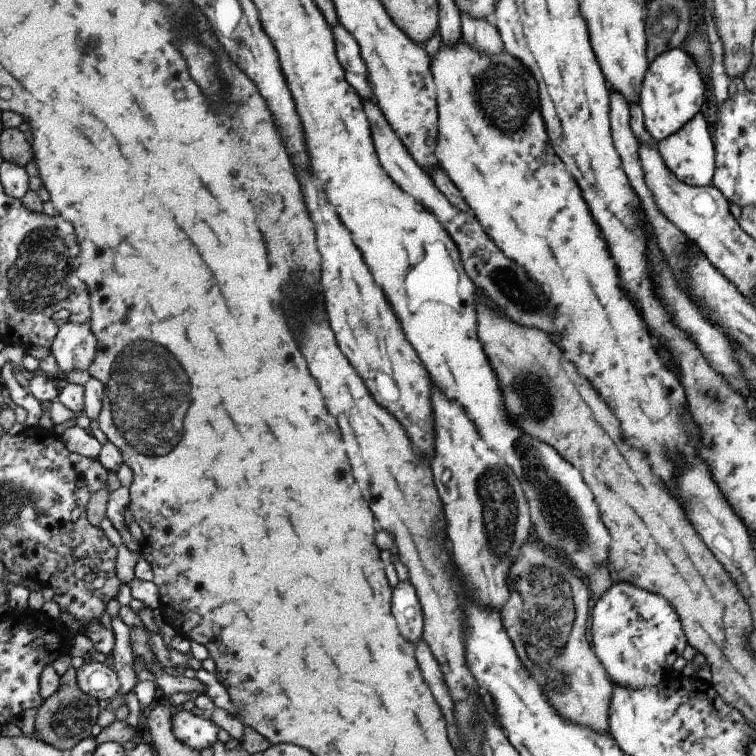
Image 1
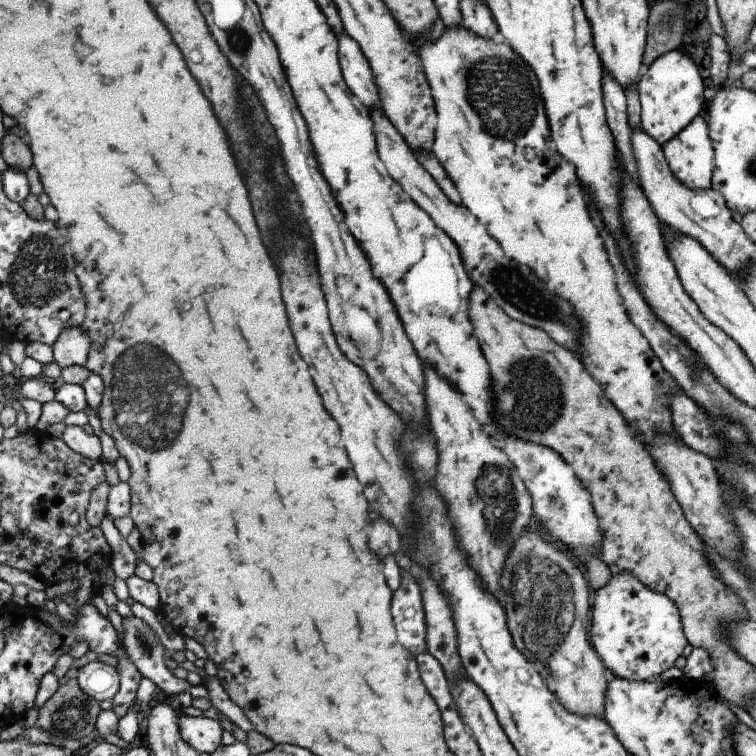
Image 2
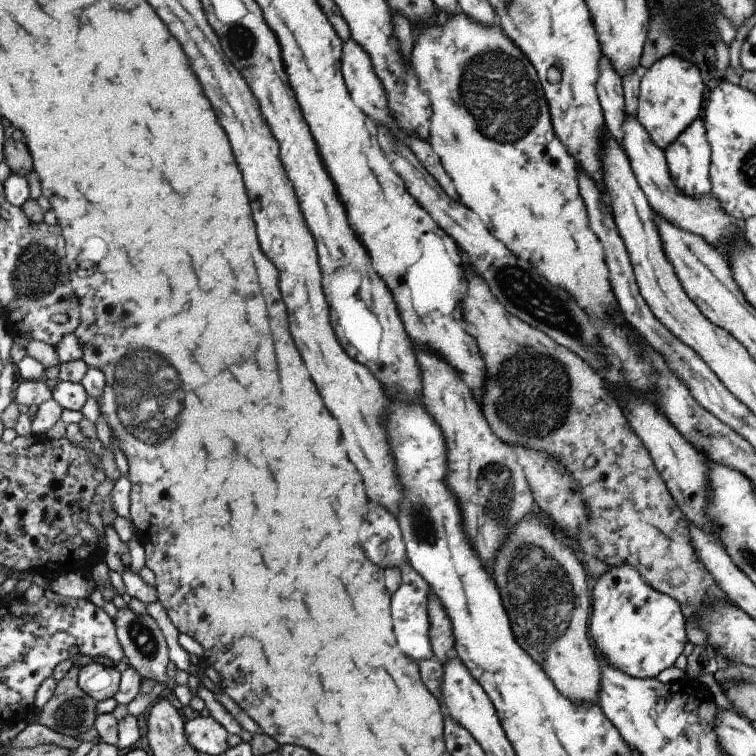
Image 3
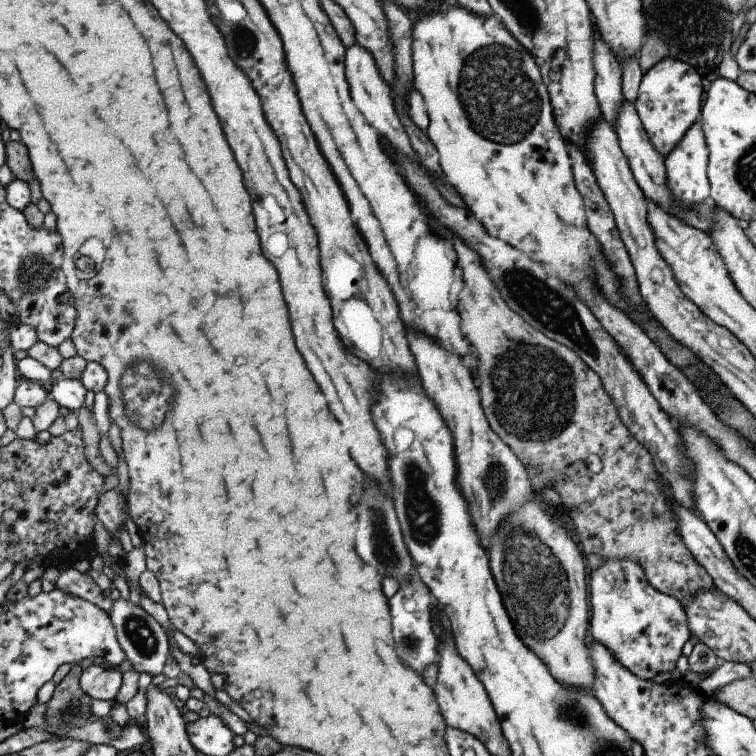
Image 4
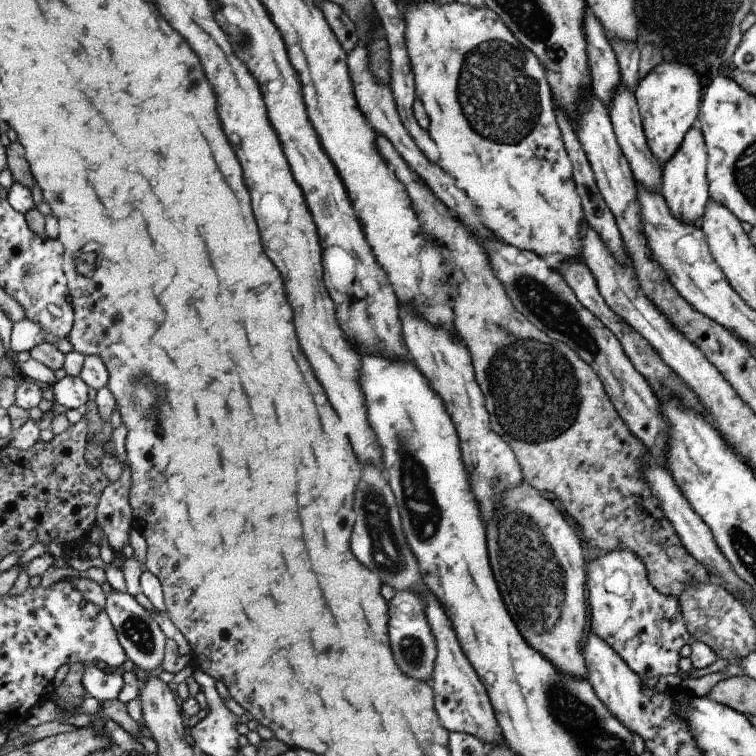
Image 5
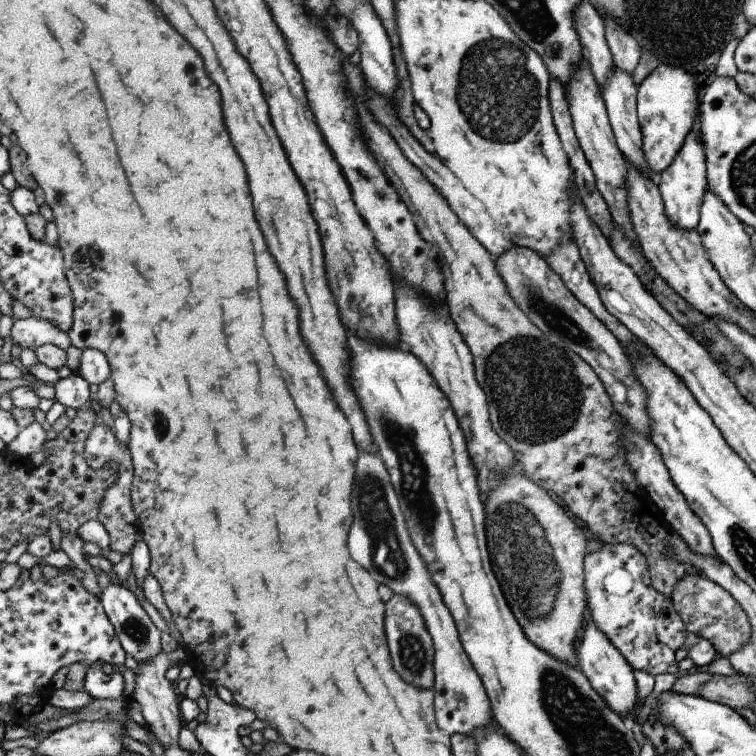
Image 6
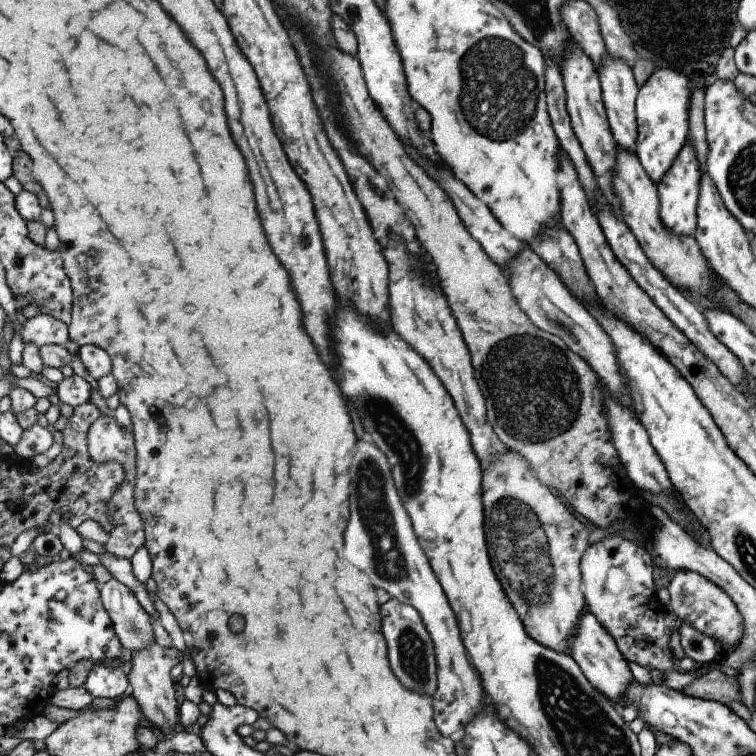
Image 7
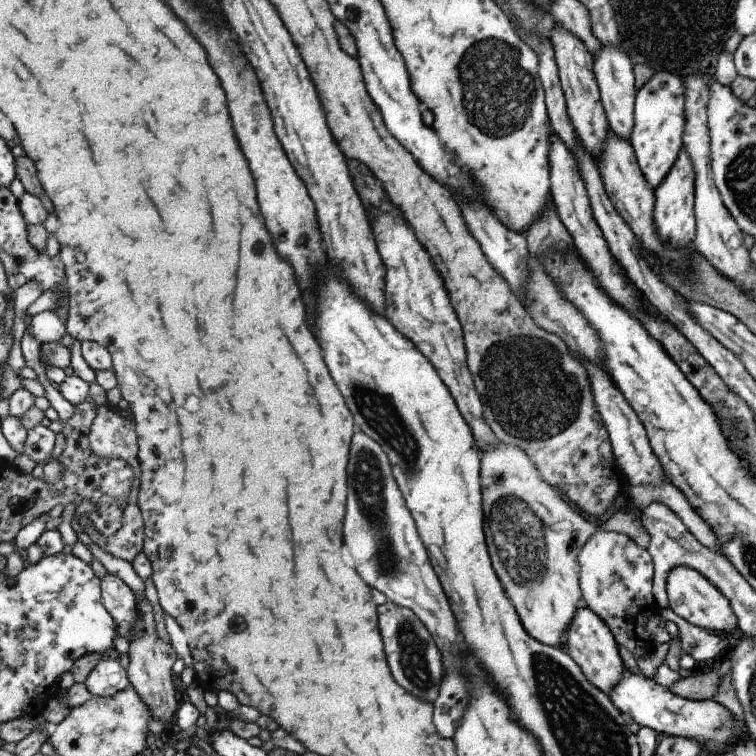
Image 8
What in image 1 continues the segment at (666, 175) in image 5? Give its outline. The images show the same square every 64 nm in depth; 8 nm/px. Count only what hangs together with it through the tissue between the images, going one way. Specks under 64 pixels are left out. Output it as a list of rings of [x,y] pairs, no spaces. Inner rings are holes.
[[[697,112],[687,124],[683,124],[683,128],[673,132],[673,136],[667,136],[665,140],[655,142],[655,146],[659,150],[663,164],[669,168],[669,172],[673,172],[673,176],[677,176],[677,180],[681,180],[693,188],[703,188],[713,182],[713,174],[715,174],[713,136],[711,136],[711,128],[709,128],[709,124],[705,124],[701,112]]]

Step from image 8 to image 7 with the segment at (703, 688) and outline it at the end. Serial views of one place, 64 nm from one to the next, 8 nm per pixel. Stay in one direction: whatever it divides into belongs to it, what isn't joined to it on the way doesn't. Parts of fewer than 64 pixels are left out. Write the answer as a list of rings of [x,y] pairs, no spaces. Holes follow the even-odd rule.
[[[713,668],[705,676],[699,676],[699,680],[695,680],[691,686],[687,686],[683,690],[683,694],[701,698],[707,702],[721,702],[725,706],[729,702],[741,702],[739,680],[735,676],[733,678],[723,676],[723,672],[719,672],[719,668]]]

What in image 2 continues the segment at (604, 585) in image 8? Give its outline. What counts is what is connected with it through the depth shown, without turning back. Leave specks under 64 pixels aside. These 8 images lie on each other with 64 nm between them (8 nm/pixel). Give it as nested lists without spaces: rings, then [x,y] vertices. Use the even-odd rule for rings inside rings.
[[[633,574],[611,576],[611,580],[595,592],[589,638],[607,674],[629,682],[659,680],[659,674],[671,668],[681,656],[681,650],[689,644],[675,602],[665,594],[645,588]]]

